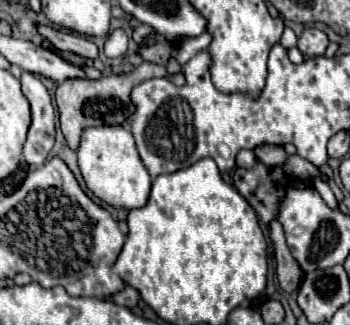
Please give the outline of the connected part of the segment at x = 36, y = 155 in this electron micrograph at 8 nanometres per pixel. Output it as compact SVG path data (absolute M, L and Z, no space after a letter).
M22 72L22 94L30 102L32 124L22 148L22 156L28 166L40 166L48 158L54 146L54 110L50 94L36 74Z

